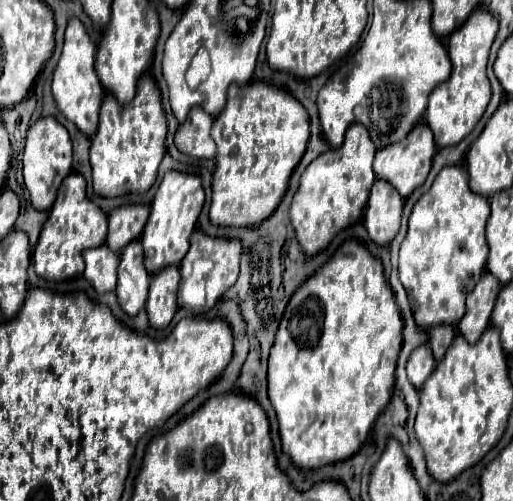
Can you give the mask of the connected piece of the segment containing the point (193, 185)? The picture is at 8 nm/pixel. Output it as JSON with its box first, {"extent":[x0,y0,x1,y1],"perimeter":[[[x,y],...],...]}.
{"extent":[141,170,205,274],"perimeter":[[[175,170],[165,174],[155,194],[155,200],[151,204],[151,216],[141,236],[141,244],[145,250],[145,268],[149,274],[155,274],[167,266],[179,266],[179,262],[189,250],[189,238],[195,230],[197,216],[203,208],[203,202],[205,202],[205,192],[199,176],[191,176]]]}

